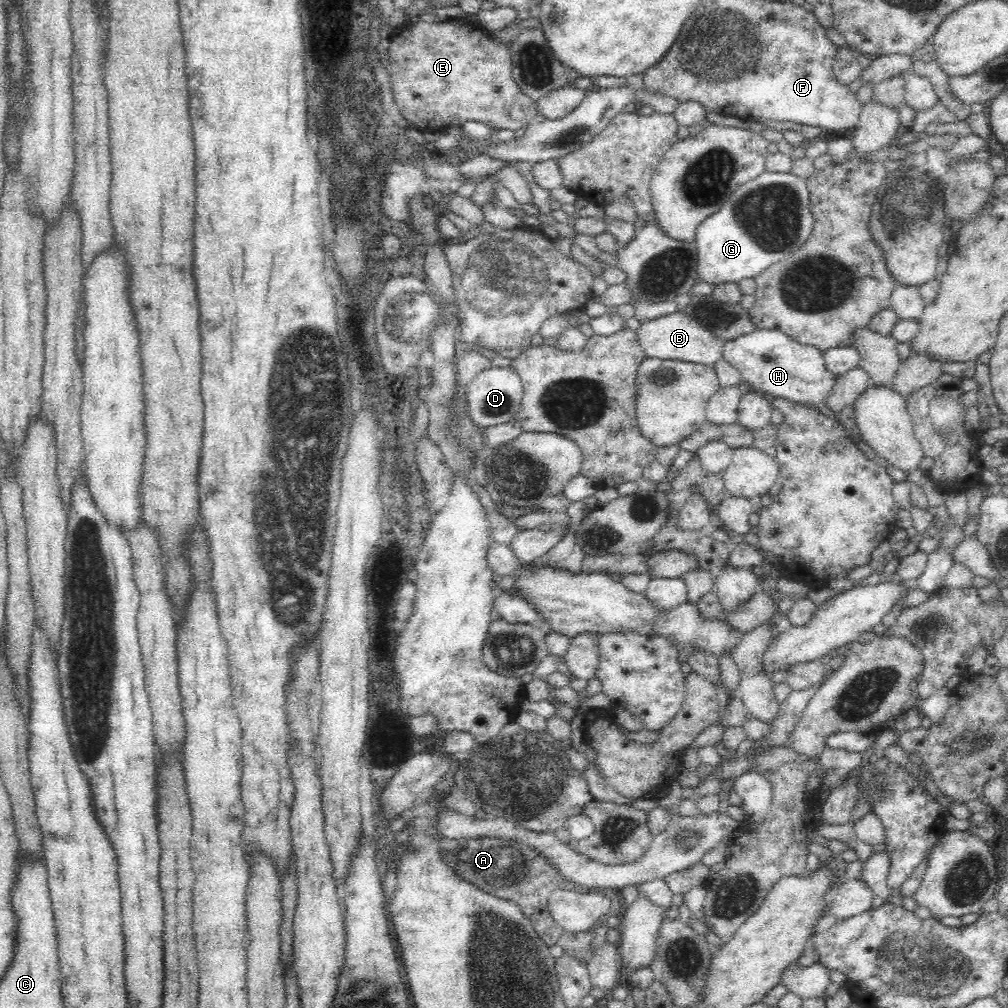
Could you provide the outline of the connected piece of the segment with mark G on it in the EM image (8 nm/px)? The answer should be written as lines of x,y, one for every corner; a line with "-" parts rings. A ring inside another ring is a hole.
768,172
741,184
717,212
708,216
695,234
697,246
699,278
712,287
724,282
737,283
739,280
753,278
765,271
771,264
782,260
790,252
798,250
810,236
815,220
810,209
810,193
807,181
791,172
-
748,214
756,214
756,222
748,224

